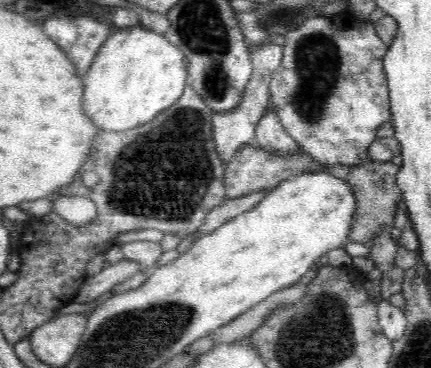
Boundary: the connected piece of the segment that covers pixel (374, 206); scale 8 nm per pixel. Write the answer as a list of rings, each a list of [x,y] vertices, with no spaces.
[[[364,162],[359,165],[334,165],[326,170],[336,178],[347,182],[356,198],[354,222],[347,242],[369,246],[370,240],[380,234],[382,228],[391,228],[398,202],[403,199],[397,183],[398,165],[390,162]]]

